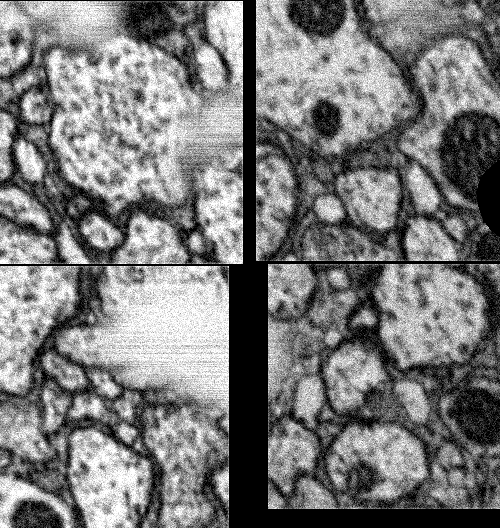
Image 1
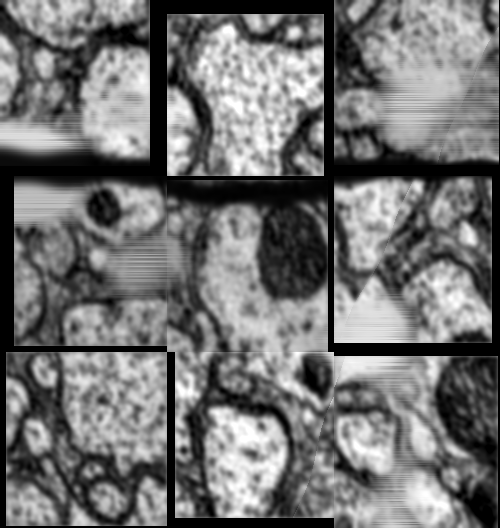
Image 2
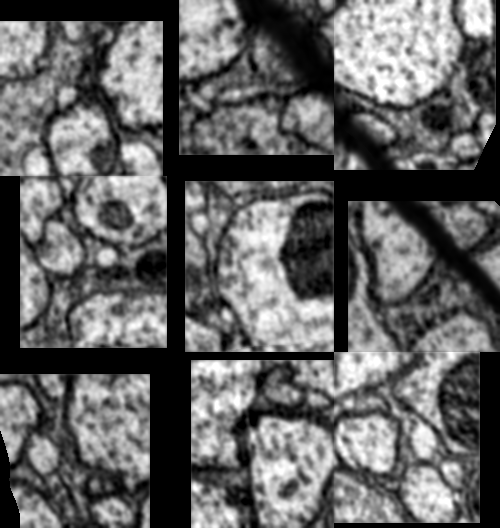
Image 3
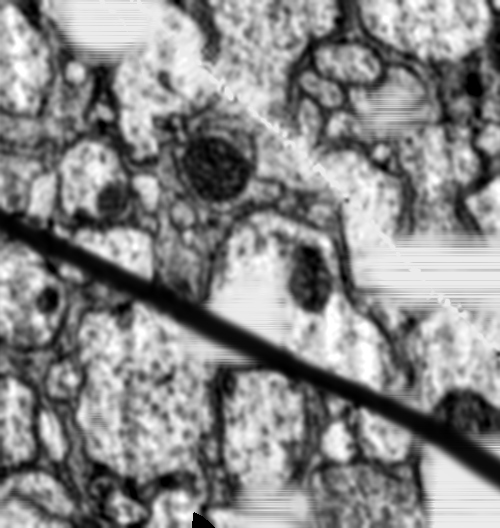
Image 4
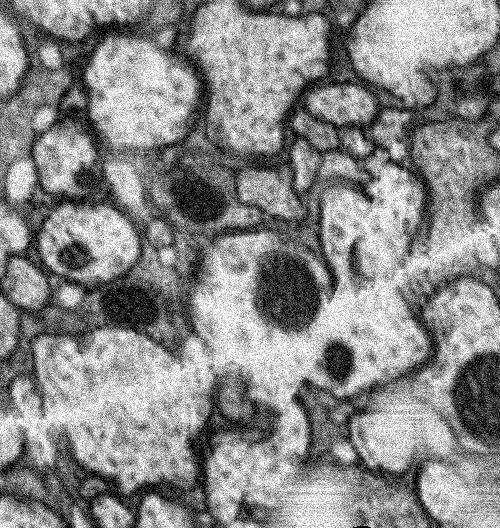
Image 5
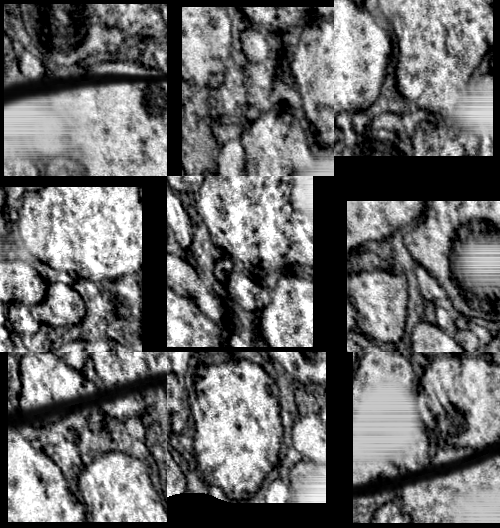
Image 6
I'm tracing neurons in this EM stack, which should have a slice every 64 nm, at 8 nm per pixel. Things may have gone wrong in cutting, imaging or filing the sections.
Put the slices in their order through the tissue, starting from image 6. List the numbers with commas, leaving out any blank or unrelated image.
6, 4, 1, 5, 2, 3

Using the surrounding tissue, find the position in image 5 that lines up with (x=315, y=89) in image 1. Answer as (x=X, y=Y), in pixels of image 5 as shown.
(x=329, y=330)

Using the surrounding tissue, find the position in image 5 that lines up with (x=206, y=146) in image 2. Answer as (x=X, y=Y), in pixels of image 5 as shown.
(x=204, y=116)

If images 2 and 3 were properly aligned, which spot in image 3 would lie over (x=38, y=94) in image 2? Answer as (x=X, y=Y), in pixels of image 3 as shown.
(x=65, y=55)

